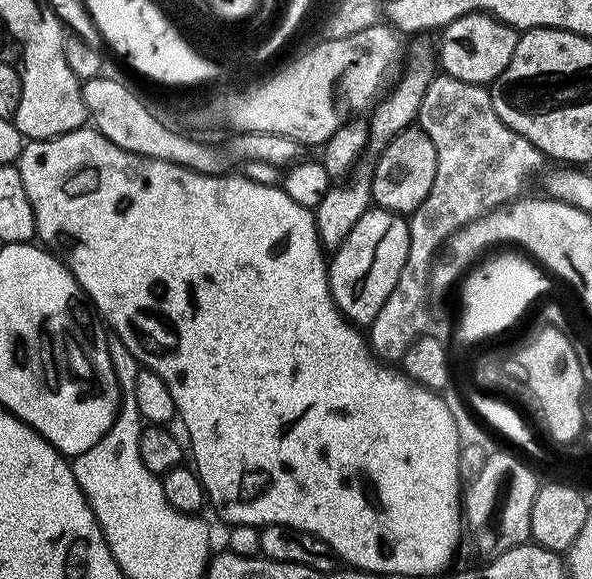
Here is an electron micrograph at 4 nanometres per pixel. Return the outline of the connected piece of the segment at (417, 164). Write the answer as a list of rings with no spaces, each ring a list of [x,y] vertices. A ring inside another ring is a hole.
[[[412,123],[378,151],[380,153],[375,161],[375,170],[369,173],[372,202],[385,211],[410,215],[417,207],[421,207],[429,195],[429,187],[433,187],[433,175],[437,175],[437,147],[433,147],[433,139],[429,139],[429,135],[425,135],[418,124]]]

